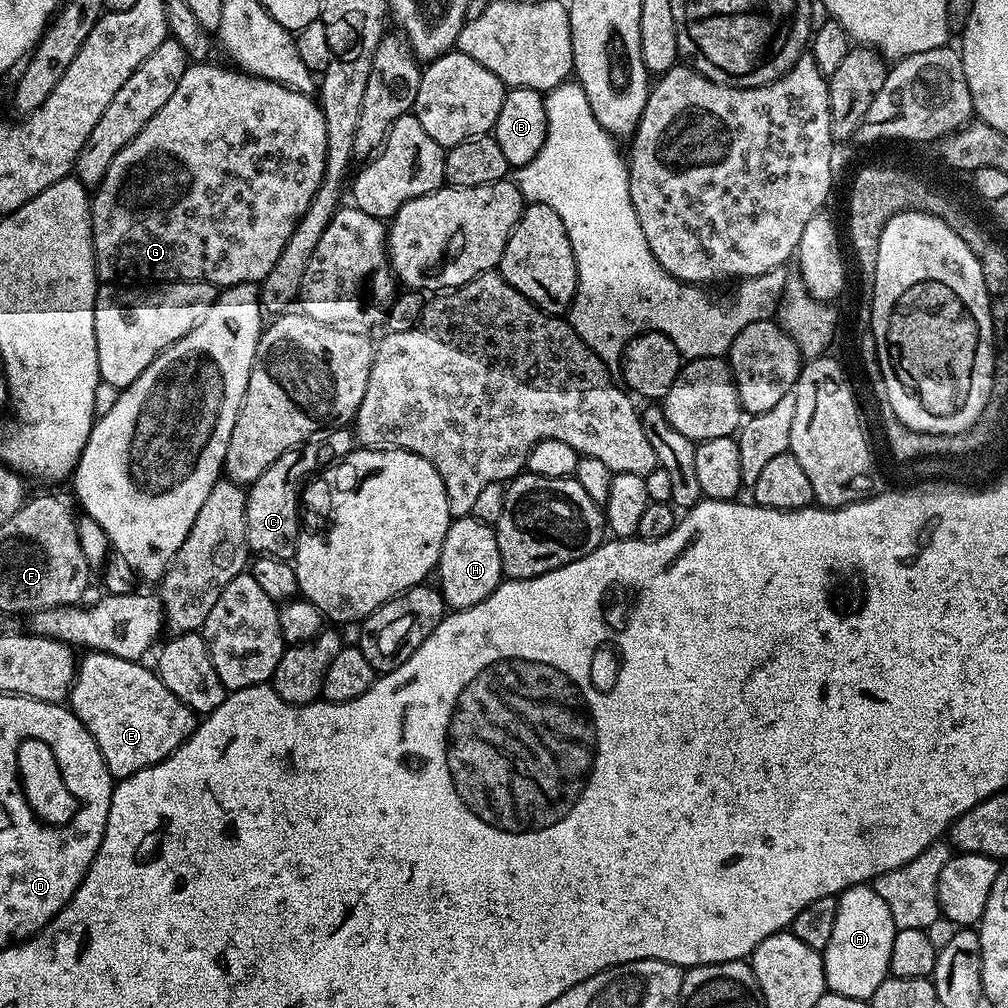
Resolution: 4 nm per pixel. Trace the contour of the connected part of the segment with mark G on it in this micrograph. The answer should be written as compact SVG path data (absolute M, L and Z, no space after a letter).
M189 63L166 106L162 106L162 110L158 110L158 114L154 114L146 126L142 126L131 142L114 154L114 162L110 162L102 182L96 185L90 200L92 249L96 255L96 274L101 281L116 280L119 276L136 280L141 276L144 280L156 280L152 282L206 282L220 290L236 284L259 285L266 274L270 274L274 262L278 262L280 245L287 242L302 214L306 214L326 170L326 118L319 103L309 93L283 88L273 80L262 80L259 76L250 76L231 67L219 68L212 63Z

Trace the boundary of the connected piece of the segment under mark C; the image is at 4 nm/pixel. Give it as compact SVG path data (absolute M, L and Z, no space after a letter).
M337 427L325 436L328 437L320 444L309 442L280 455L247 489L247 540L253 553L285 560L295 555L300 533L298 502L302 486L310 474L331 465L354 448L354 436L347 427Z

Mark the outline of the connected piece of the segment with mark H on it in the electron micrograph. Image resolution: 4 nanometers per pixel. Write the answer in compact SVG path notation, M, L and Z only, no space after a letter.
M471 514L453 519L446 530L438 565L438 587L449 609L478 606L478 602L485 600L502 583L504 572L495 532L493 525L483 524Z

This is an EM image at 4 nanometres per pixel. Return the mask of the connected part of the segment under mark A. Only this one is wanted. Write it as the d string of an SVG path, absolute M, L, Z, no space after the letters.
M871 883L856 884L841 892L833 934L822 951L827 991L855 1000L871 1000L874 990L878 990L878 986L882 986L882 982L890 975L890 950L894 946L896 934L897 928L890 909Z

